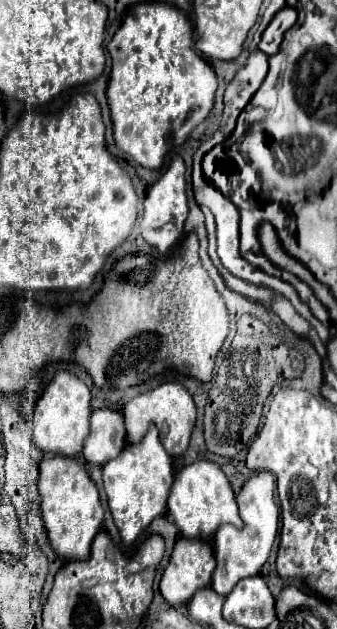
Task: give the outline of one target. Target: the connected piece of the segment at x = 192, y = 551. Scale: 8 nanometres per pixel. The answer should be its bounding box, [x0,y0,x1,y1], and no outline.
[160,538,214,604]

